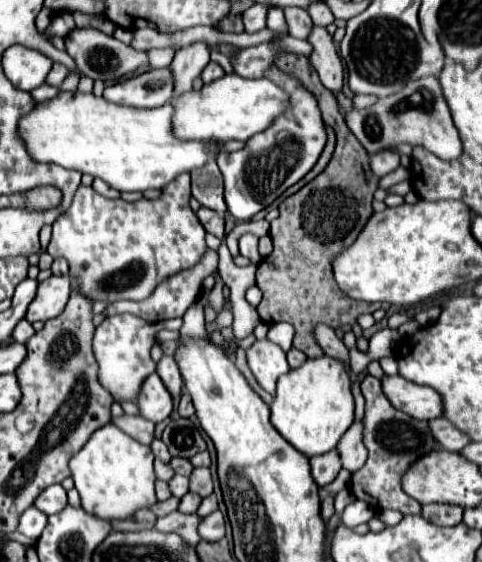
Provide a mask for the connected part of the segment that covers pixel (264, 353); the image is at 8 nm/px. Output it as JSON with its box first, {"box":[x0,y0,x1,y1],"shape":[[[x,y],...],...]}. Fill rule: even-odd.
{"box":[247,339,291,395],"shape":[[[267,339],[255,341],[247,349],[247,363],[261,389],[265,389],[269,395],[275,395],[277,379],[291,371],[285,351]]]}

